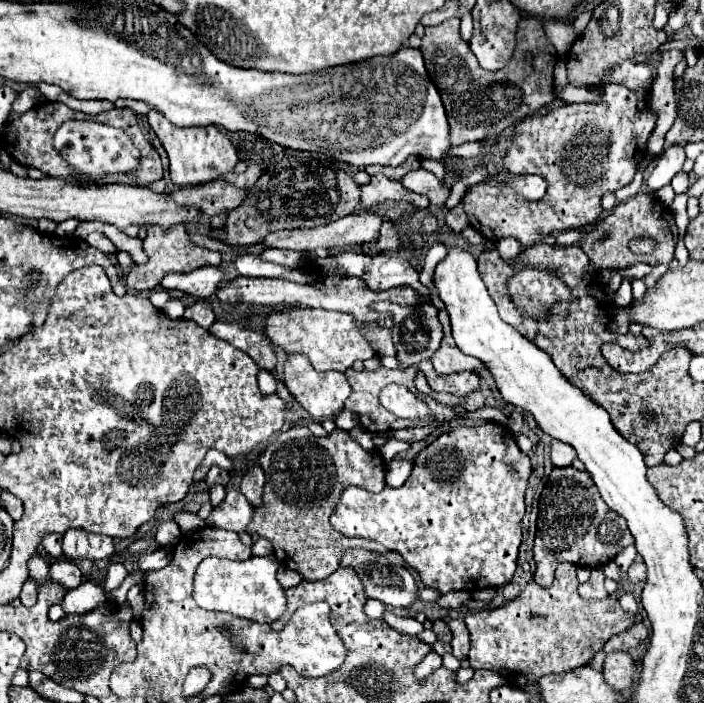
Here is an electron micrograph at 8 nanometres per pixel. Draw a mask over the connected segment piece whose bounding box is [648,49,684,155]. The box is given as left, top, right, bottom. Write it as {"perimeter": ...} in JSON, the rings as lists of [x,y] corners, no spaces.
{"perimeter":[[[670,49],[664,53],[664,65],[658,67],[658,77],[652,83],[650,95],[648,95],[648,107],[656,113],[656,127],[648,139],[648,151],[652,155],[660,155],[664,151],[664,135],[672,127],[678,114],[677,104],[674,98],[674,67],[682,61],[680,49]]]}

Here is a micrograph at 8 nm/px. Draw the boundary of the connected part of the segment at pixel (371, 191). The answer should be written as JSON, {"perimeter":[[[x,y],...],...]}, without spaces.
{"perimeter":[[[376,173],[372,177],[372,181],[368,185],[364,185],[364,199],[360,201],[360,205],[364,209],[382,205],[386,201],[408,201],[416,207],[428,207],[428,199],[408,191],[402,187],[400,181],[390,181],[384,173]]]}

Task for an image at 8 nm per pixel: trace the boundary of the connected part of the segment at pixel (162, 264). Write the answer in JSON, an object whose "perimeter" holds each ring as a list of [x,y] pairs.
{"perimeter":[[[158,225],[148,227],[148,235],[144,239],[144,251],[148,255],[148,261],[144,265],[136,265],[126,277],[126,285],[134,291],[152,291],[160,283],[162,275],[166,275],[166,273],[189,273],[204,265],[218,267],[222,263],[220,253],[194,245],[184,229],[184,225],[176,225],[170,229],[164,229]]]}

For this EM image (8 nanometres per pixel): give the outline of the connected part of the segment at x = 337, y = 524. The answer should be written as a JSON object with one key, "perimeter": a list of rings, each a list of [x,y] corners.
{"perimeter":[[[486,421],[476,427],[458,425],[452,431],[442,433],[416,455],[414,469],[402,487],[384,487],[380,493],[368,493],[358,487],[344,489],[330,523],[346,537],[372,539],[390,551],[398,551],[404,561],[418,571],[422,583],[438,589],[442,595],[454,589],[476,591],[484,587],[500,587],[506,585],[516,571],[522,541],[520,521],[526,511],[524,493],[530,473],[530,457],[520,451],[514,435],[500,423]]]}

